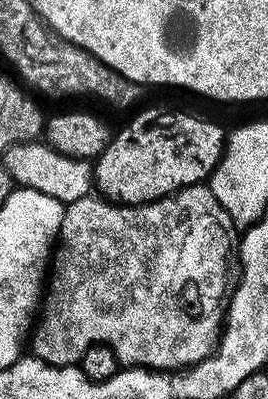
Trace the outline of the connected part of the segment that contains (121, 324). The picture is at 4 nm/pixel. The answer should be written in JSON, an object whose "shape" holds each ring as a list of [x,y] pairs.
{"shape":[[[208,184],[187,186],[186,188],[176,191],[174,194],[168,194],[164,198],[159,198],[157,202],[148,202],[145,206],[121,206],[115,202],[109,202],[100,196],[87,196],[82,200],[74,200],[73,202],[67,203],[64,208],[64,215],[62,216],[62,224],[60,225],[60,236],[54,247],[54,261],[50,266],[50,277],[46,282],[46,293],[43,295],[42,305],[38,311],[38,321],[35,323],[34,329],[30,334],[30,346],[32,342],[31,353],[51,366],[74,366],[79,363],[80,357],[86,352],[86,348],[90,348],[95,342],[102,342],[116,353],[121,367],[124,368],[143,368],[145,370],[159,370],[161,372],[179,372],[197,366],[202,359],[209,358],[220,344],[220,335],[226,317],[226,299],[230,294],[230,282],[228,286],[228,265],[230,265],[231,262],[233,265],[234,262],[234,234],[232,238],[232,233],[234,233],[234,227],[230,220],[230,216],[226,212],[226,208],[222,208],[222,204],[218,204],[218,200],[214,200],[214,192],[212,191],[211,185]]]}

